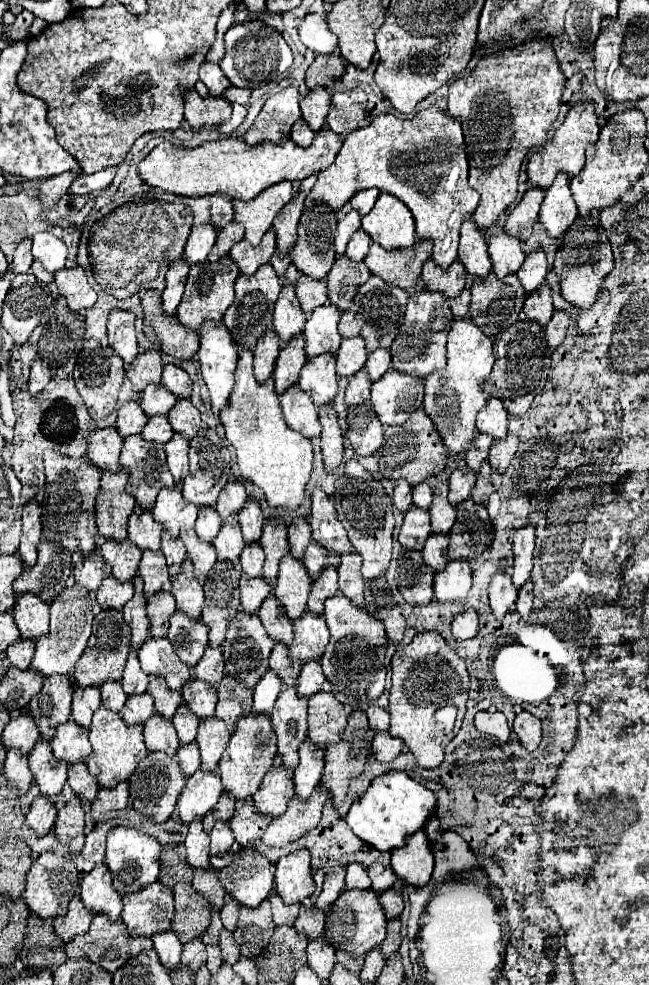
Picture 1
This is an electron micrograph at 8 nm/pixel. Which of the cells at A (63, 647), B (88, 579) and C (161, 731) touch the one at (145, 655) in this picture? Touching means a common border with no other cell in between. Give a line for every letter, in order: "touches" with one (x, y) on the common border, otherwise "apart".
A: apart
B: apart
C: apart

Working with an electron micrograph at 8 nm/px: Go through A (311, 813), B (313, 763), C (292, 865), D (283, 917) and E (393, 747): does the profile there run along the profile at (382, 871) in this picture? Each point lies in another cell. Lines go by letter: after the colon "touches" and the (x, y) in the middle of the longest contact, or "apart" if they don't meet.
A: apart
B: apart
C: apart
D: apart
E: apart

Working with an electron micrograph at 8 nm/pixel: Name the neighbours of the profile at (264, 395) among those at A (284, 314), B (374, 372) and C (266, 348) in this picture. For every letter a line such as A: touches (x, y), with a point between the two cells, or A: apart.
A: apart
B: apart
C: touches (253, 369)

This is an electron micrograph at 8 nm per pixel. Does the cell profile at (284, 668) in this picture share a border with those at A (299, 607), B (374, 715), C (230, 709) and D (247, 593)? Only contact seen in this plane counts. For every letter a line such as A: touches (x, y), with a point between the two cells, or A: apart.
A: apart
B: apart
C: apart
D: apart

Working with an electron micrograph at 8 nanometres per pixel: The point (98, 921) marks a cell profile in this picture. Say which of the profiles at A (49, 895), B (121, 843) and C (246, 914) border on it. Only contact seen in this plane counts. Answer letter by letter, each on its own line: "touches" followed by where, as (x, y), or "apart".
A: apart
B: apart
C: apart

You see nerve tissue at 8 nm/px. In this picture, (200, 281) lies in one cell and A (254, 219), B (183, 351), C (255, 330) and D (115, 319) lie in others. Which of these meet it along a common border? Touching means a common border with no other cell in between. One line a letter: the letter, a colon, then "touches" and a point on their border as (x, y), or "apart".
A: apart
B: touches (183, 324)
C: touches (233, 298)
D: apart

